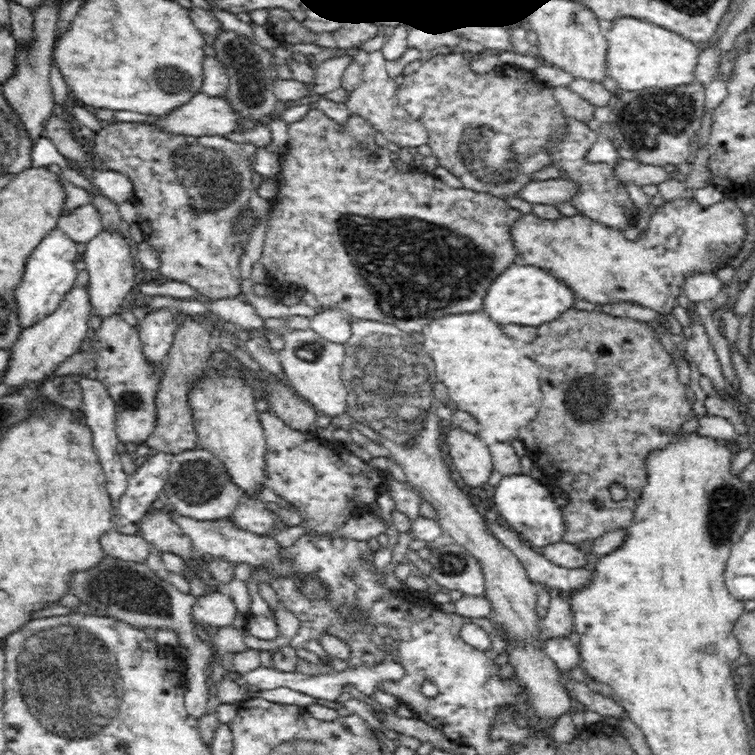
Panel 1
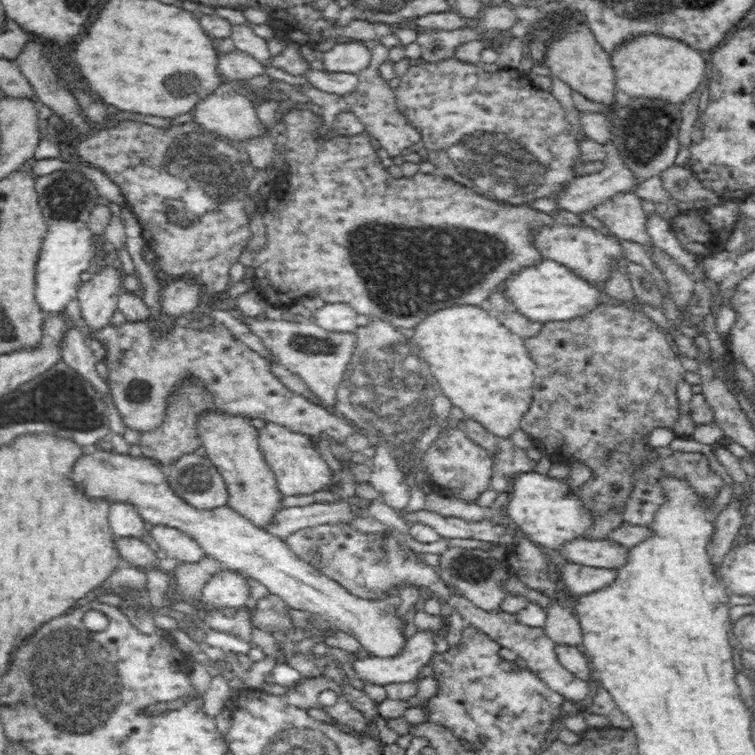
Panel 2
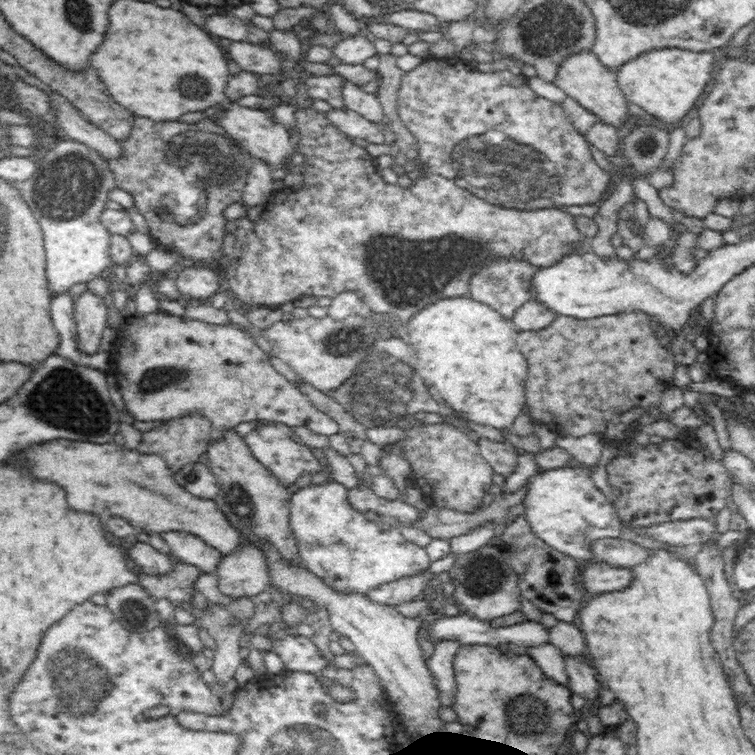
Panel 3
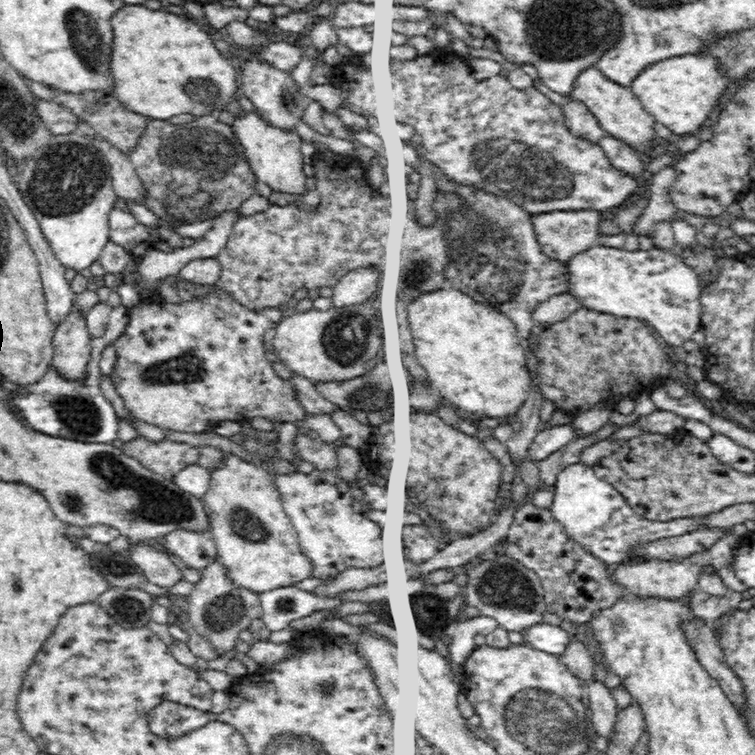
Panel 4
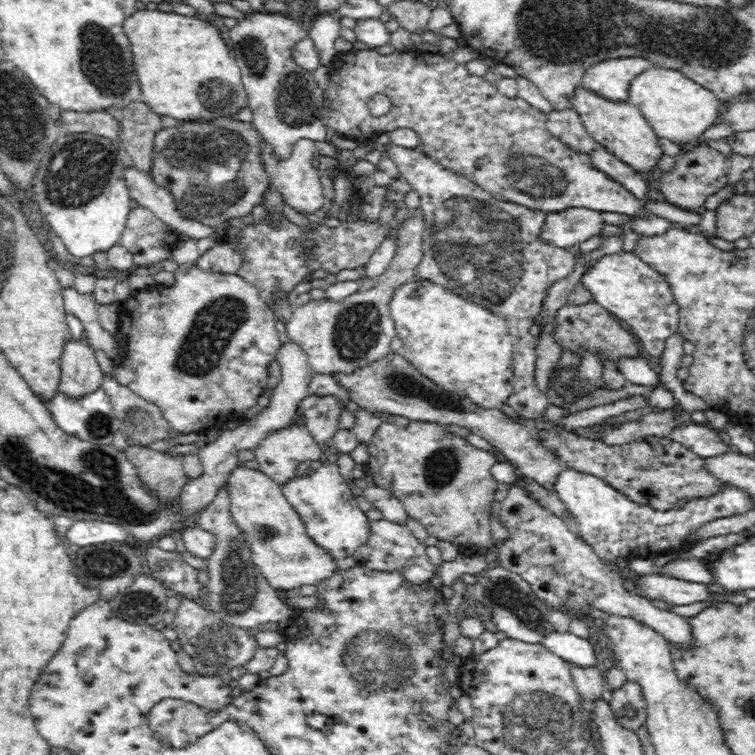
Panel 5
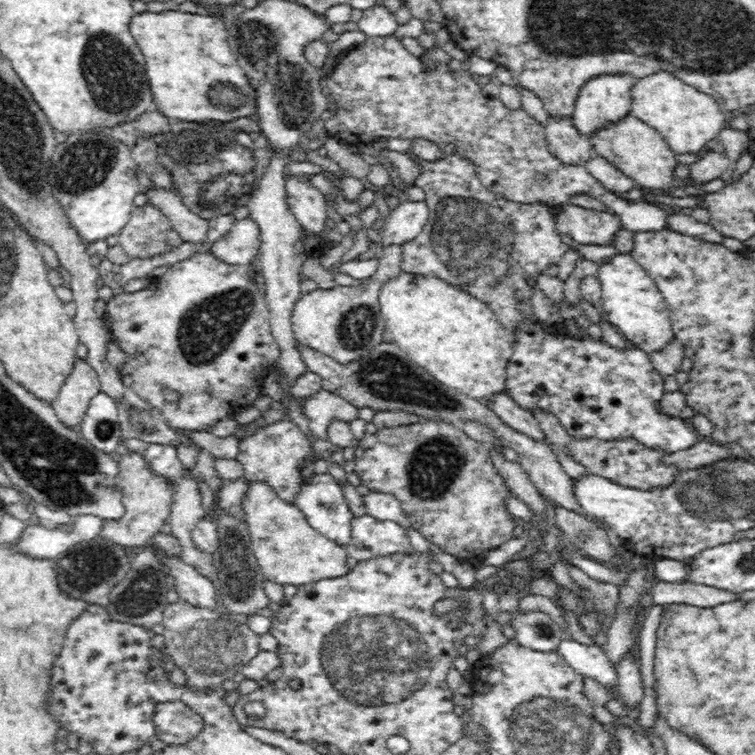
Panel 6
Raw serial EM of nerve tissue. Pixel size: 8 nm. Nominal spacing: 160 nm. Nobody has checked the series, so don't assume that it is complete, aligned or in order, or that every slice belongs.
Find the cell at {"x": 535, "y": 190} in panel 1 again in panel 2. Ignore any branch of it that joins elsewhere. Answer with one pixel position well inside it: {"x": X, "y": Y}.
{"x": 589, "y": 191}

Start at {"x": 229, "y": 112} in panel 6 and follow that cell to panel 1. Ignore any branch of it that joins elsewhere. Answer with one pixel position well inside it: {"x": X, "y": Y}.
{"x": 130, "y": 49}

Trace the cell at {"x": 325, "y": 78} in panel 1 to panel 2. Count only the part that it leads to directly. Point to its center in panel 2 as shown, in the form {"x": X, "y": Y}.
{"x": 351, "y": 57}

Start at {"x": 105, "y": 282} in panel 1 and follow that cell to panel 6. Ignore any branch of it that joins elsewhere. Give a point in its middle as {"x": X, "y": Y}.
{"x": 73, "y": 402}

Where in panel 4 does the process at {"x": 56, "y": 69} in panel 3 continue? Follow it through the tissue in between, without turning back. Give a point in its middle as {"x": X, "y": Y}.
{"x": 121, "y": 128}

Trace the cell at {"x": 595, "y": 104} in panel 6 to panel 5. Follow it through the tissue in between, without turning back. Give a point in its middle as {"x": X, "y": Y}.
{"x": 611, "y": 79}

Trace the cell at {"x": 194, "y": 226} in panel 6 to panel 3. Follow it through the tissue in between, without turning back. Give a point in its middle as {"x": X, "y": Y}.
{"x": 78, "y": 129}

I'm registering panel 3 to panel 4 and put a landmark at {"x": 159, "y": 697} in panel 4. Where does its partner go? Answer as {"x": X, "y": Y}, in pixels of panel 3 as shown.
{"x": 168, "y": 697}

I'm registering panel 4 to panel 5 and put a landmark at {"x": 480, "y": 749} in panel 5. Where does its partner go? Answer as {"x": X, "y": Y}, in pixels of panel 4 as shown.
{"x": 487, "y": 749}

